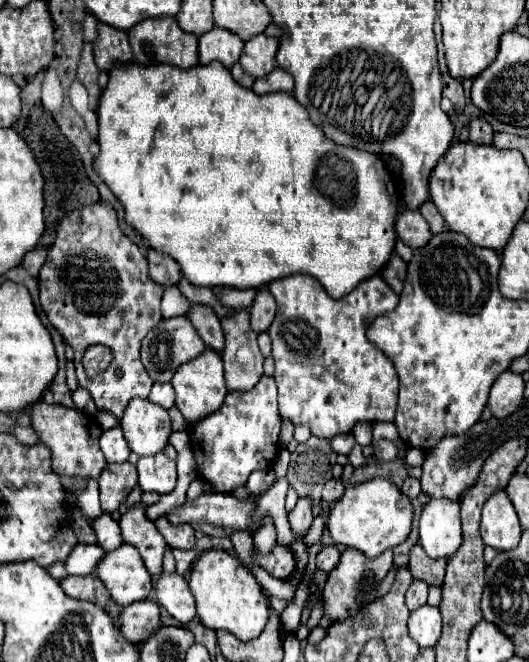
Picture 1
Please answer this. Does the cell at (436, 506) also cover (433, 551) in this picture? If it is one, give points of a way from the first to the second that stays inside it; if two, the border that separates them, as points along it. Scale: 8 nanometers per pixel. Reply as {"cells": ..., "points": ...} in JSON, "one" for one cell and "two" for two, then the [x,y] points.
{"cells":"one","points":[[434,534]]}

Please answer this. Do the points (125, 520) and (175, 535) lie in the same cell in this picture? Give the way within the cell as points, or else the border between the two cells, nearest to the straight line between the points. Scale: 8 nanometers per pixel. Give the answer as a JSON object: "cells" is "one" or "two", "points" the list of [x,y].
{"cells":"two","points":[[154,522],[157,531],[160,531],[160,534],[165,538],[165,543],[168,543],[169,547]]}

